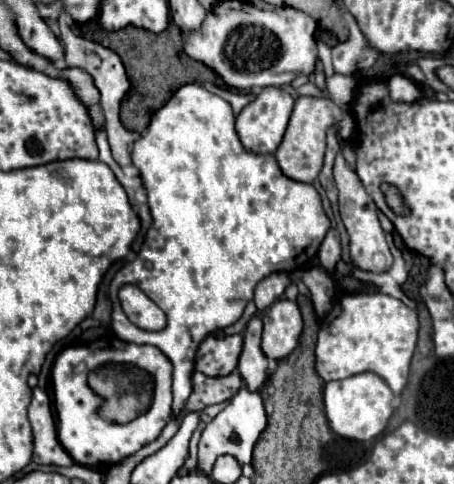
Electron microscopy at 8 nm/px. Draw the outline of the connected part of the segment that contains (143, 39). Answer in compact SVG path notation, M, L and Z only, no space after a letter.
M89 21L85 25L79 25L79 33L85 35L87 39L93 39L95 43L101 43L103 47L109 47L111 51L117 51L117 55L121 57L127 69L127 77L131 81L129 97L121 105L121 123L131 131L141 133L147 127L147 125L135 125L135 115L141 119L149 119L149 115L161 109L179 87L187 83L205 83L205 81L211 81L217 85L223 83L219 77L215 77L215 73L209 67L185 55L181 31L175 23L171 23L163 33L153 35L151 31L145 31L139 27L125 27L121 31L109 33L109 31L103 31L95 21Z

